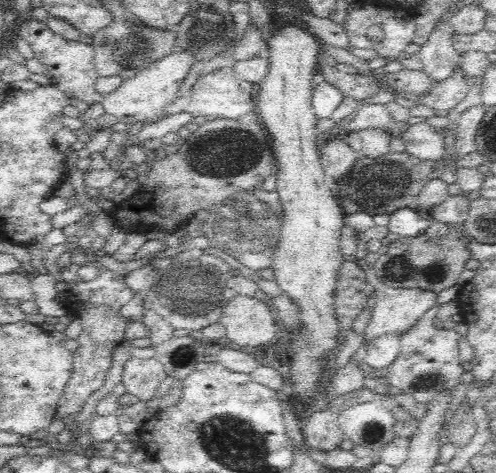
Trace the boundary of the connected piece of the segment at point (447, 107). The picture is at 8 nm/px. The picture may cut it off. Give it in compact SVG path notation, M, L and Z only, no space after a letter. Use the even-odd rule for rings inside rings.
M462 68L447 82L435 84L430 94L424 96L419 104L429 108L436 118L449 118L450 114L464 102L470 86L464 80Z

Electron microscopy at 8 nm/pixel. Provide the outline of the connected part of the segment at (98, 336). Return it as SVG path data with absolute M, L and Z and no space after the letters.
M94 261L92 266L99 268L98 276L90 281L83 281L78 277L71 282L70 293L63 296L67 312L72 317L80 318L82 332L77 338L79 349L72 353L72 357L74 357L72 376L62 395L62 400L59 400L60 404L58 404L58 410L54 416L56 419L70 416L70 414L76 415L78 411L82 410L86 397L99 391L105 385L108 374L112 370L114 352L127 339L128 320L120 310L134 298L135 294L126 284L124 275L106 269L98 261Z

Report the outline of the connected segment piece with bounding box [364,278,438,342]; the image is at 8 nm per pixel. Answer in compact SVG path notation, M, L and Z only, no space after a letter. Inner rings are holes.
M372 278L374 286L376 286L375 294L375 311L367 324L367 338L364 342L376 340L379 336L391 332L398 332L403 335L406 331L416 326L420 319L430 308L438 307L438 293L432 290L422 290L417 288L390 288L383 282L376 282Z

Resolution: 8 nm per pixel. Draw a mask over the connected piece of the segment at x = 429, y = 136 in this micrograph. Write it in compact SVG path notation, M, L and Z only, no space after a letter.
M428 121L408 128L401 139L406 146L406 152L420 161L437 163L444 159L447 147L437 131L428 125Z

